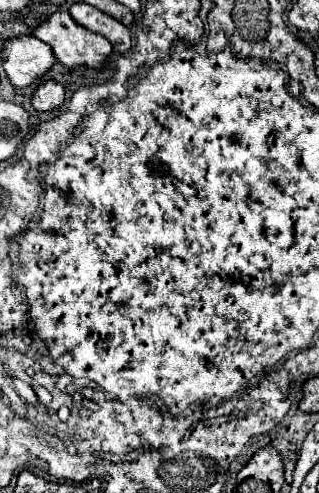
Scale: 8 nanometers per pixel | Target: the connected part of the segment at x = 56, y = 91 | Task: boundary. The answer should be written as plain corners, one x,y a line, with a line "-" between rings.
49,79
49,81
39,83
39,87
33,93
31,105
35,111
51,111
51,109
59,107
63,103
63,99
65,99
63,85

